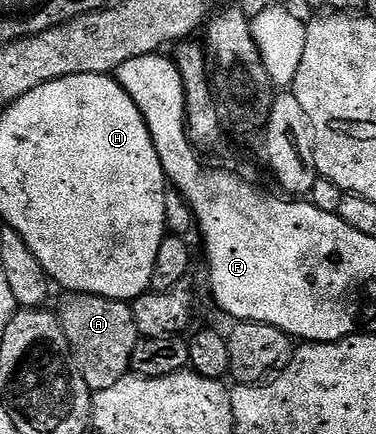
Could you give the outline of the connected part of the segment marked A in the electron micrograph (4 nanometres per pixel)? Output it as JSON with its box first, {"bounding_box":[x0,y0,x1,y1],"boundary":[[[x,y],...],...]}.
{"bounding_box":[57,293,141,393],"boundary":[[[68,293],[57,315],[79,372],[92,393],[115,386],[130,373],[133,350],[141,342],[134,309],[126,302],[87,295]]]}

